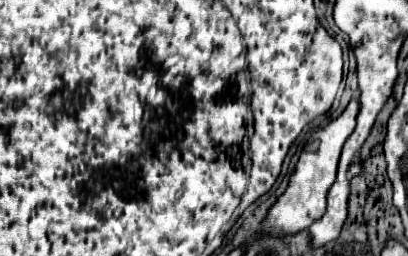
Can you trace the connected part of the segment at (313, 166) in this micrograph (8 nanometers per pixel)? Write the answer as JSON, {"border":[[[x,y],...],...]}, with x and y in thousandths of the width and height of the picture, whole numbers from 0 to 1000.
{"border":[[[868,379],[853,418],[838,434],[833,457],[809,473],[799,496],[770,512],[760,543],[745,566],[745,590],[730,621],[730,645],[721,660],[721,684],[711,691],[711,715],[701,746],[681,770],[681,785],[657,816],[652,855],[642,863],[637,902],[642,910],[691,910],[691,918],[725,918],[745,895],[755,895],[779,848],[799,824],[799,762],[824,699],[824,652],[833,621],[833,590],[843,551],[858,535],[858,512],[873,496],[873,449],[877,449],[877,387]]]}

